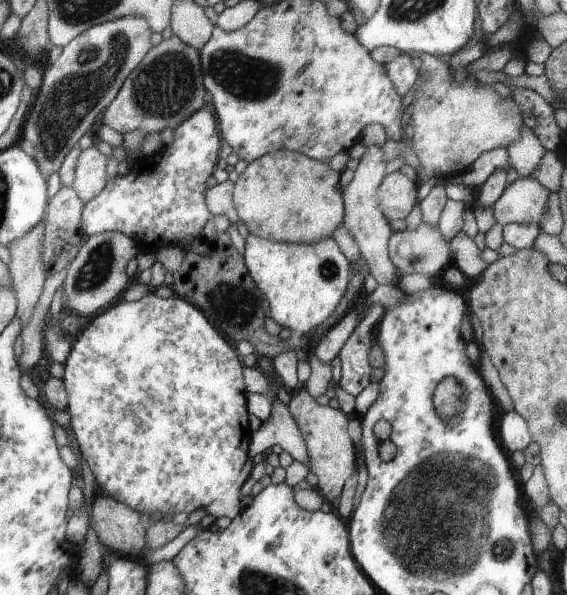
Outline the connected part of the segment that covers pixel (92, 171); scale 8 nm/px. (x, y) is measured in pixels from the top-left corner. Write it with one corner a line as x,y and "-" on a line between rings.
95,145
81,151
76,162
72,188
77,191
84,203
97,198
98,194
106,188
105,184
109,184
105,164
107,158
95,148

